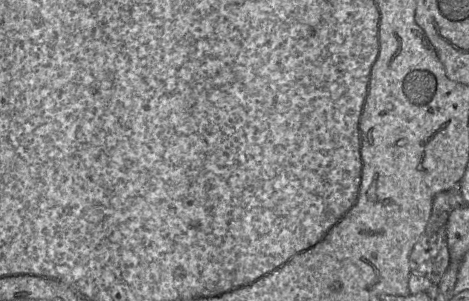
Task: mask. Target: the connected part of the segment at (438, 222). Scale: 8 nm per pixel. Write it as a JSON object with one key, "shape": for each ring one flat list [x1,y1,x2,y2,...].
{"shape":[[437,193,425,232,409,256,411,274,424,276,436,285,439,285,450,263,447,222,451,210,448,193]]}

